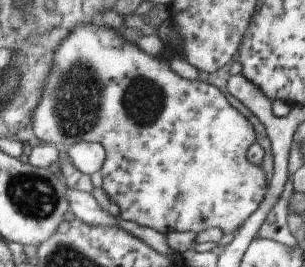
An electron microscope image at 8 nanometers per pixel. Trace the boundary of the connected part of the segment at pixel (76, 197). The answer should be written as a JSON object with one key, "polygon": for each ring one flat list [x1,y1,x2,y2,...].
{"polygon":[[68,186,69,210,83,222,95,226,118,226,119,218,105,212,94,199,92,193]]}

